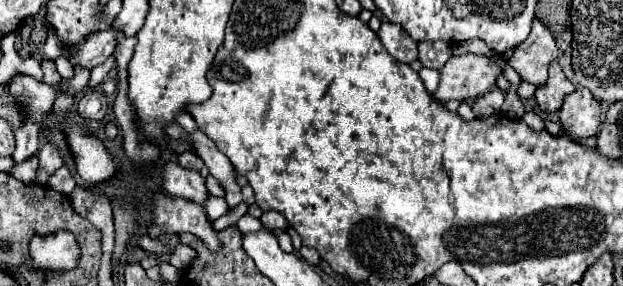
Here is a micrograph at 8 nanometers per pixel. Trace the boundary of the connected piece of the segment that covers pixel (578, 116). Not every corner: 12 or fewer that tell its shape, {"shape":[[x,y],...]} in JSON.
{"shape":[[589,89],[569,93],[557,113],[575,139],[595,137],[601,107]]}

